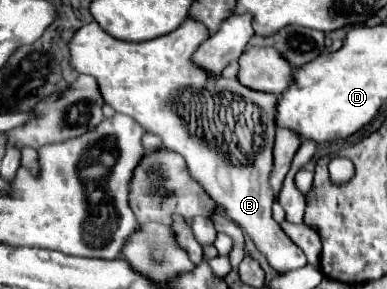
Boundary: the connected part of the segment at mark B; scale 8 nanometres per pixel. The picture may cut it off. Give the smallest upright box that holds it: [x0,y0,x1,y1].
[71,17,307,273]

